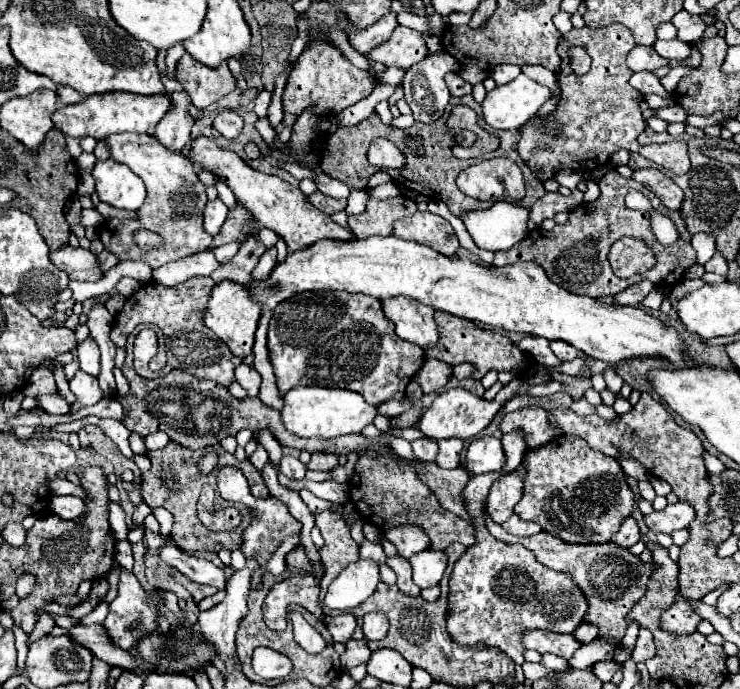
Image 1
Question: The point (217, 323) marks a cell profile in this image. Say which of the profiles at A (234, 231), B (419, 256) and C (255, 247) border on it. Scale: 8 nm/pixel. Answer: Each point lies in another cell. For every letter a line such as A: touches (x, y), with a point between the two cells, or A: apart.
A: apart
B: touches (252, 297)
C: touches (233, 280)

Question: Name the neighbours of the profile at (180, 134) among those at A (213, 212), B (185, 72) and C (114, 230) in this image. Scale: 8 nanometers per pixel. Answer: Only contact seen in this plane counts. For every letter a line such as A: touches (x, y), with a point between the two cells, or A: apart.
A: apart
B: touches (189, 96)
C: touches (165, 147)

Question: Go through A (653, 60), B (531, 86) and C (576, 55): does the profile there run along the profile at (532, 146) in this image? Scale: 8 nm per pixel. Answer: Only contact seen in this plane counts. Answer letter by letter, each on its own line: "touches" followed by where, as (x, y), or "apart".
A: touches (626, 62)
B: touches (526, 121)
C: touches (571, 65)

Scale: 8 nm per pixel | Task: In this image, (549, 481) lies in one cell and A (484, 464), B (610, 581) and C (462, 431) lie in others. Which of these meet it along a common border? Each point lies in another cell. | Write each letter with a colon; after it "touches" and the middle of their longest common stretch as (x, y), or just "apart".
A: apart
B: touches (573, 543)
C: apart

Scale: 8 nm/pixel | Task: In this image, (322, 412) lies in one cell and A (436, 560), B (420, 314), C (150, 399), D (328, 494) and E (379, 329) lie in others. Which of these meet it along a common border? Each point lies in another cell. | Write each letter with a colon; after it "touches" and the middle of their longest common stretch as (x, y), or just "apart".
A: apart
B: apart
C: touches (310, 436)
D: apart
E: touches (333, 387)

